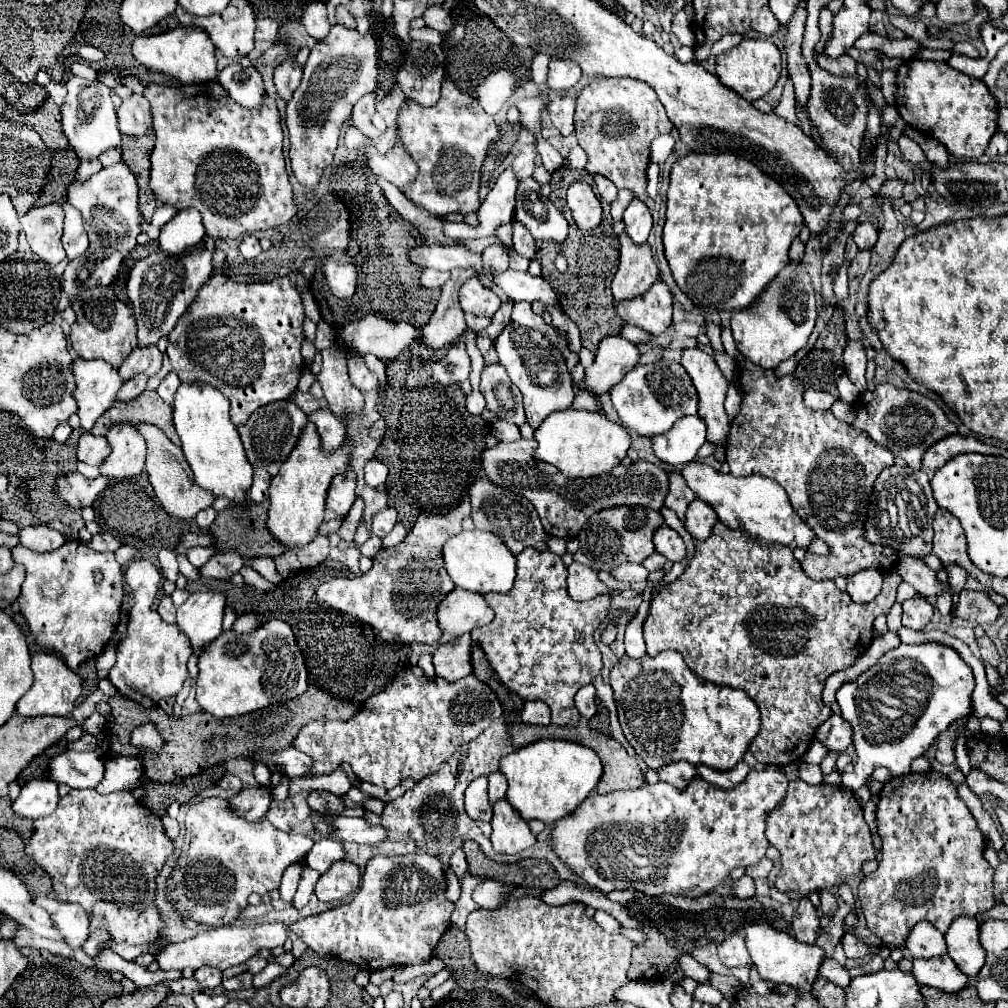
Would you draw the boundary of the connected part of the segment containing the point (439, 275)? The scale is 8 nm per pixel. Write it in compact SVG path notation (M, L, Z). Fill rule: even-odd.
M424 269L420 281L424 287L430 287L430 289L436 289L436 287L442 287L446 281L448 281L450 273L444 273L444 271L434 271L434 269Z

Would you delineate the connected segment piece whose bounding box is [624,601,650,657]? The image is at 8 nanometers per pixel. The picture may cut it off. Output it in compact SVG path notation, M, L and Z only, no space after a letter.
M642 601L640 607L636 609L636 613L632 615L632 619L628 621L626 627L626 653L630 653L630 657L644 657L646 655L646 645L642 639L642 625L648 617L648 601Z

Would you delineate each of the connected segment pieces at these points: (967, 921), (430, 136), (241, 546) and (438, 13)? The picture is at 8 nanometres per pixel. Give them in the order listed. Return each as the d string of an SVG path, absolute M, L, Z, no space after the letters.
M956 917L946 933L946 943L948 943L948 955L954 959L958 969L962 973L976 977L978 971L982 969L986 955L978 939L978 929L980 923L976 917Z
M446 79L442 83L442 97L434 107L420 107L414 101L408 101L398 115L398 125L402 141L420 169L420 175L408 193L410 201L438 217L456 211L464 215L478 211L480 167L490 141L494 141L500 131L476 99L462 93L450 79Z
M268 501L264 503L246 503L246 505L234 505L230 503L224 511L218 513L214 525L212 525L212 535L216 539L216 547L220 551L226 549L236 549L240 551L240 555L250 561L254 557L274 557L274 555L282 555L284 549L282 545L278 545L278 541L274 541L274 537L270 537L270 531L266 529L266 513L268 513Z
M432 5L432 7L428 7L428 9L424 11L424 17L422 17L422 19L426 21L426 27L436 29L436 31L442 33L442 35L452 29L452 17L450 17L450 13L448 13L442 5Z

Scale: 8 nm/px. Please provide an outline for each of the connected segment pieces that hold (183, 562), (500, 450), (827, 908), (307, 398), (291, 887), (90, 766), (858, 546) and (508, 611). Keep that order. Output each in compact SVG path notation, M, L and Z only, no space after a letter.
M178 554L177 557L179 571L188 579L188 581L196 581L196 579L200 579L200 571L184 557L182 554Z
M520 439L510 443L498 443L492 449L482 453L482 467L486 477L522 497L526 497L538 511L544 531L550 537L574 539L578 537L582 525L594 511L618 505L644 505L650 509L660 509L668 493L668 475L662 467L648 463L644 459L634 461L632 465L618 465L610 473L590 477L590 479L568 479L560 473L558 467L536 461L534 449L538 443L532 439Z
M822 891L822 895L820 895L820 901L822 901L822 913L824 915L828 915L828 917L832 917L834 913L836 913L836 907L838 907L838 903L836 903L836 897L830 893L830 891Z
M296 391L294 393L294 403L306 413L306 415L310 415L310 413L314 413L314 411L318 411L318 409L328 409L328 401L322 397L322 399L316 399L316 397L312 397L310 393L300 393L300 391Z
M298 861L298 863L290 865L290 869L286 869L286 873L282 875L280 897L282 897L284 901L294 899L294 893L296 893L296 887L298 887L298 879L300 879L304 867L306 867L306 861Z
M64 751L50 761L48 779L56 783L66 783L72 789L96 787L104 775L102 751Z
M738 355L738 381L736 387L742 393L742 405L738 415L732 419L728 449L726 449L726 463L730 465L730 473L734 477L748 477L748 475L764 475L780 483L794 507L794 511L814 529L816 537L826 541L830 545L830 555L814 555L806 553L806 557L800 561L802 571L814 579L836 579L838 575L850 577L852 573L858 573L862 569L880 569L888 571L896 565L896 551L872 545L864 539L864 521L870 505L872 485L880 471L884 467L890 467L894 463L894 455L888 453L888 449L882 449L882 445L874 443L868 433L860 433L848 423L838 421L830 411L812 411L804 405L804 391L806 387L796 379L796 375L784 375L776 377L774 371L758 369L758 365L752 365L750 361L744 361L742 355Z
M526 547L522 553L516 555L516 559L518 559L518 575L516 575L514 587L508 593L484 595L486 603L494 609L496 617L492 619L492 623L474 629L472 637L484 649L486 659L490 661L492 669L508 689L516 691L524 701L530 701L530 699L544 701L552 711L554 725L576 727L582 717L574 707L574 695L580 687L588 685L602 669L602 655L594 643L592 633L610 613L610 595L602 593L596 599L576 603L568 597L566 565L558 555L550 551L538 553L536 549Z

